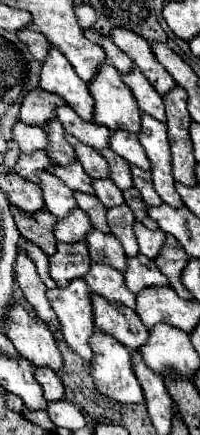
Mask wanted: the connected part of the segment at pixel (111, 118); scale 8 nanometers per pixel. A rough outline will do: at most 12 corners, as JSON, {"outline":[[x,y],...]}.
{"outline":[[102,62],[88,84],[94,122],[138,134],[140,110],[122,74]]}

